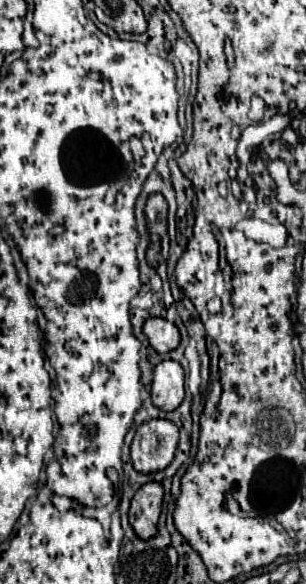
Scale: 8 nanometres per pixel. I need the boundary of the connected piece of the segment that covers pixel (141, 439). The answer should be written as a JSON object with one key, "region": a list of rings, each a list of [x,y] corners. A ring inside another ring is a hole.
{"region":[[[150,419],[136,429],[130,445],[132,465],[140,473],[154,473],[170,465],[178,445],[178,427],[168,419]]]}

